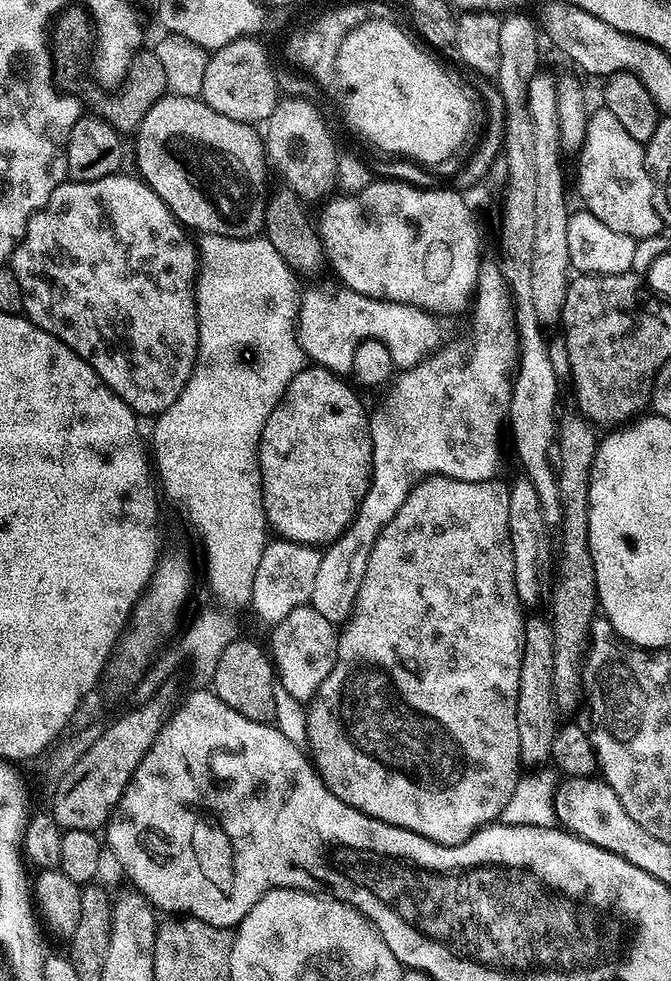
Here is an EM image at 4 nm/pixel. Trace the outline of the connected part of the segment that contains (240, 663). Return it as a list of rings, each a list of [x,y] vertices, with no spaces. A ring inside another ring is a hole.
[[[237,638],[230,642],[230,646],[226,646],[226,650],[222,650],[222,658],[218,658],[210,688],[218,699],[230,706],[230,710],[238,710],[242,718],[270,724],[275,718],[274,686],[277,683],[269,653],[265,649],[263,652],[252,640]]]

